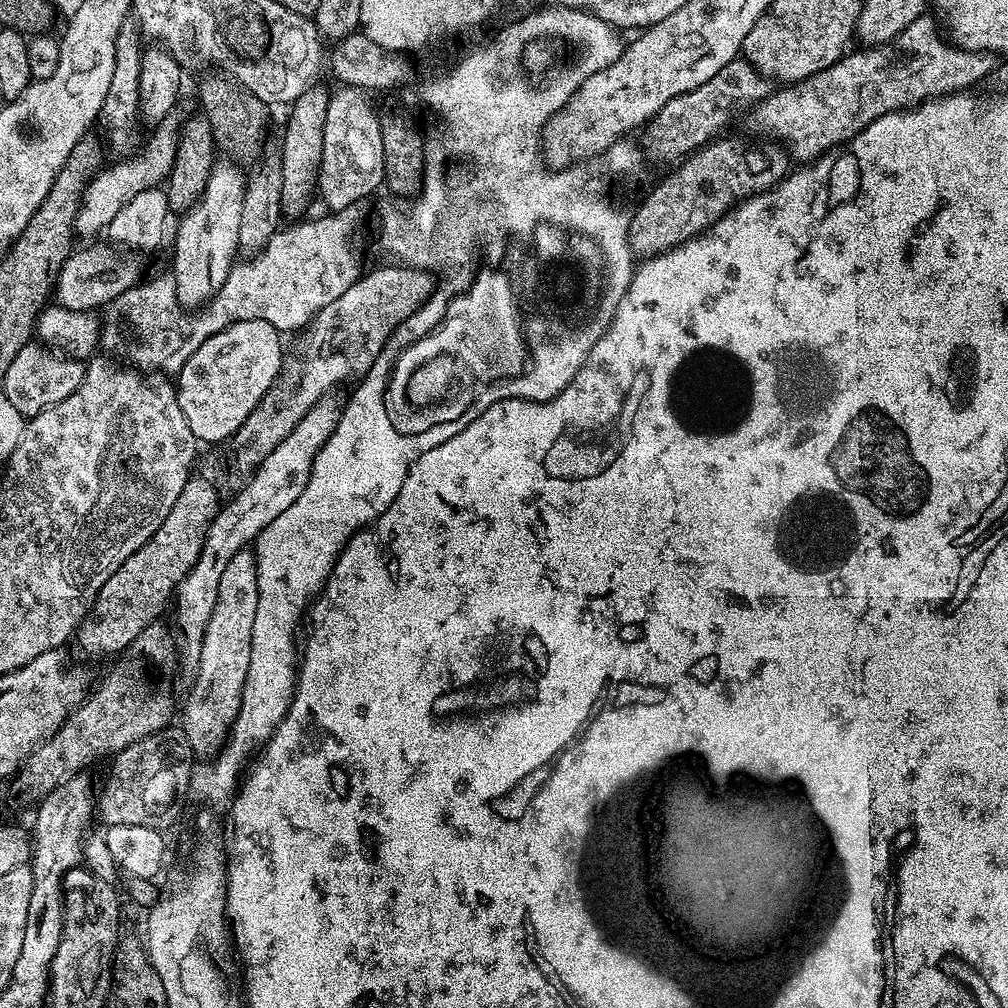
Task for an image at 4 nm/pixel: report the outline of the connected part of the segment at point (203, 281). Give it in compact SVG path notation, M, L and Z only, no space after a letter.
M217 163L213 168L210 178L206 182L206 190L202 190L200 199L179 217L180 225L175 225L176 249L172 252L172 269L170 275L176 282L176 293L183 308L189 310L199 309L215 296L216 291L226 282L232 265L237 259L236 252L240 248L238 230L241 230L243 194L246 183L245 173L240 173L235 168L235 163Z

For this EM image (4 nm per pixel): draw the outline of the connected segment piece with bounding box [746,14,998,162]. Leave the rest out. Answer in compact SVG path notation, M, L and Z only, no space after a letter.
M925 14L910 22L902 34L886 45L860 50L864 52L849 51L817 76L801 80L795 86L784 86L773 91L771 96L747 113L746 121L754 131L773 136L795 159L797 156L800 162L811 162L828 154L824 152L830 151L835 144L847 144L866 126L870 126L874 118L882 118L882 114L915 108L935 96L950 96L953 92L975 89L975 84L979 85L996 68L997 57L991 52L968 52L965 48L957 48L955 43L947 39L944 41L930 16Z

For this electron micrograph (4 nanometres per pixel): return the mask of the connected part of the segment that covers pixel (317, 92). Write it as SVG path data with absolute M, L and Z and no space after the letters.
M313 86L291 105L292 117L284 130L284 146L278 151L282 174L281 206L285 217L303 217L303 212L312 204L312 196L314 200L317 195L329 97L329 89Z

